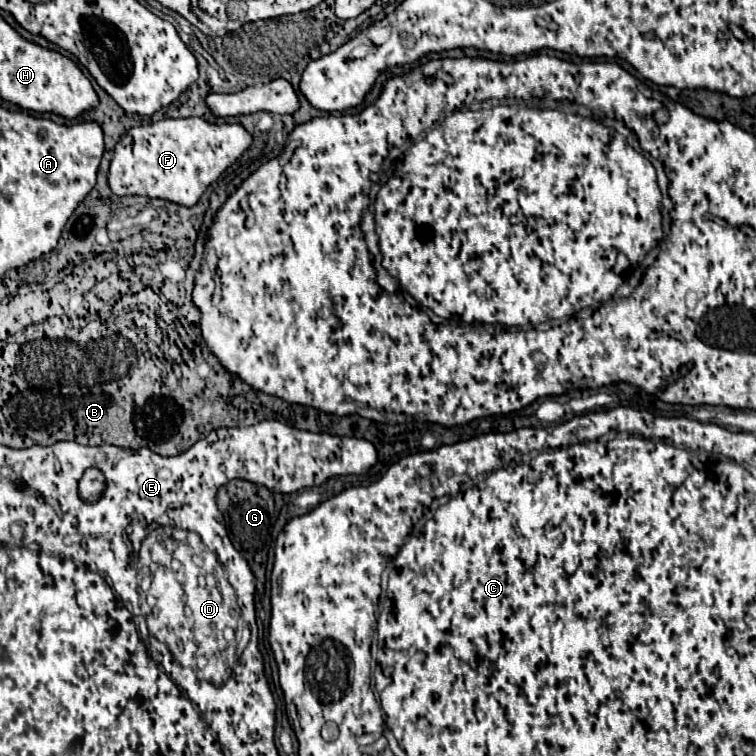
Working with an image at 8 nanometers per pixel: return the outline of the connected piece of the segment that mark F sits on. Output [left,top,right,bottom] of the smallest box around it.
[109,117,253,208]

